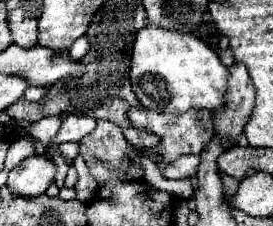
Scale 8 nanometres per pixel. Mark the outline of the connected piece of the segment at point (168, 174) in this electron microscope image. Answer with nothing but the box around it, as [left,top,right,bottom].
[158,156,200,180]

